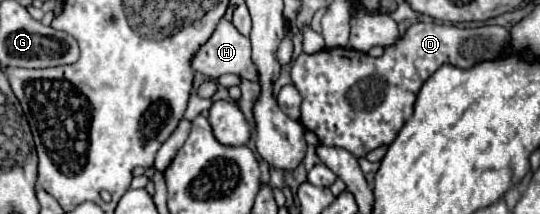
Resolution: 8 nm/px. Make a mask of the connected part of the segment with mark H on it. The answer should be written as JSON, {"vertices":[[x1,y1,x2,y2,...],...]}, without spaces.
{"vertices":[[222,18,214,34,194,54,192,70,202,72,208,78,237,74,242,79,256,81,257,71,251,59,250,39,238,34,232,22]]}

